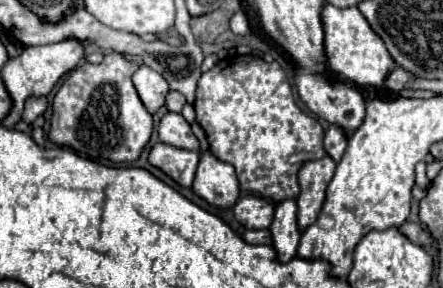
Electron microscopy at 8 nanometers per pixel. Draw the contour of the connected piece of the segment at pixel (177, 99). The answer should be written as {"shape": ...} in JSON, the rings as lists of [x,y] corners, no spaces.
{"shape":[[[170,91],[168,97],[166,97],[166,107],[168,107],[170,111],[180,111],[180,109],[184,107],[184,103],[186,103],[186,99],[184,99],[184,95],[178,93],[178,91]]]}

